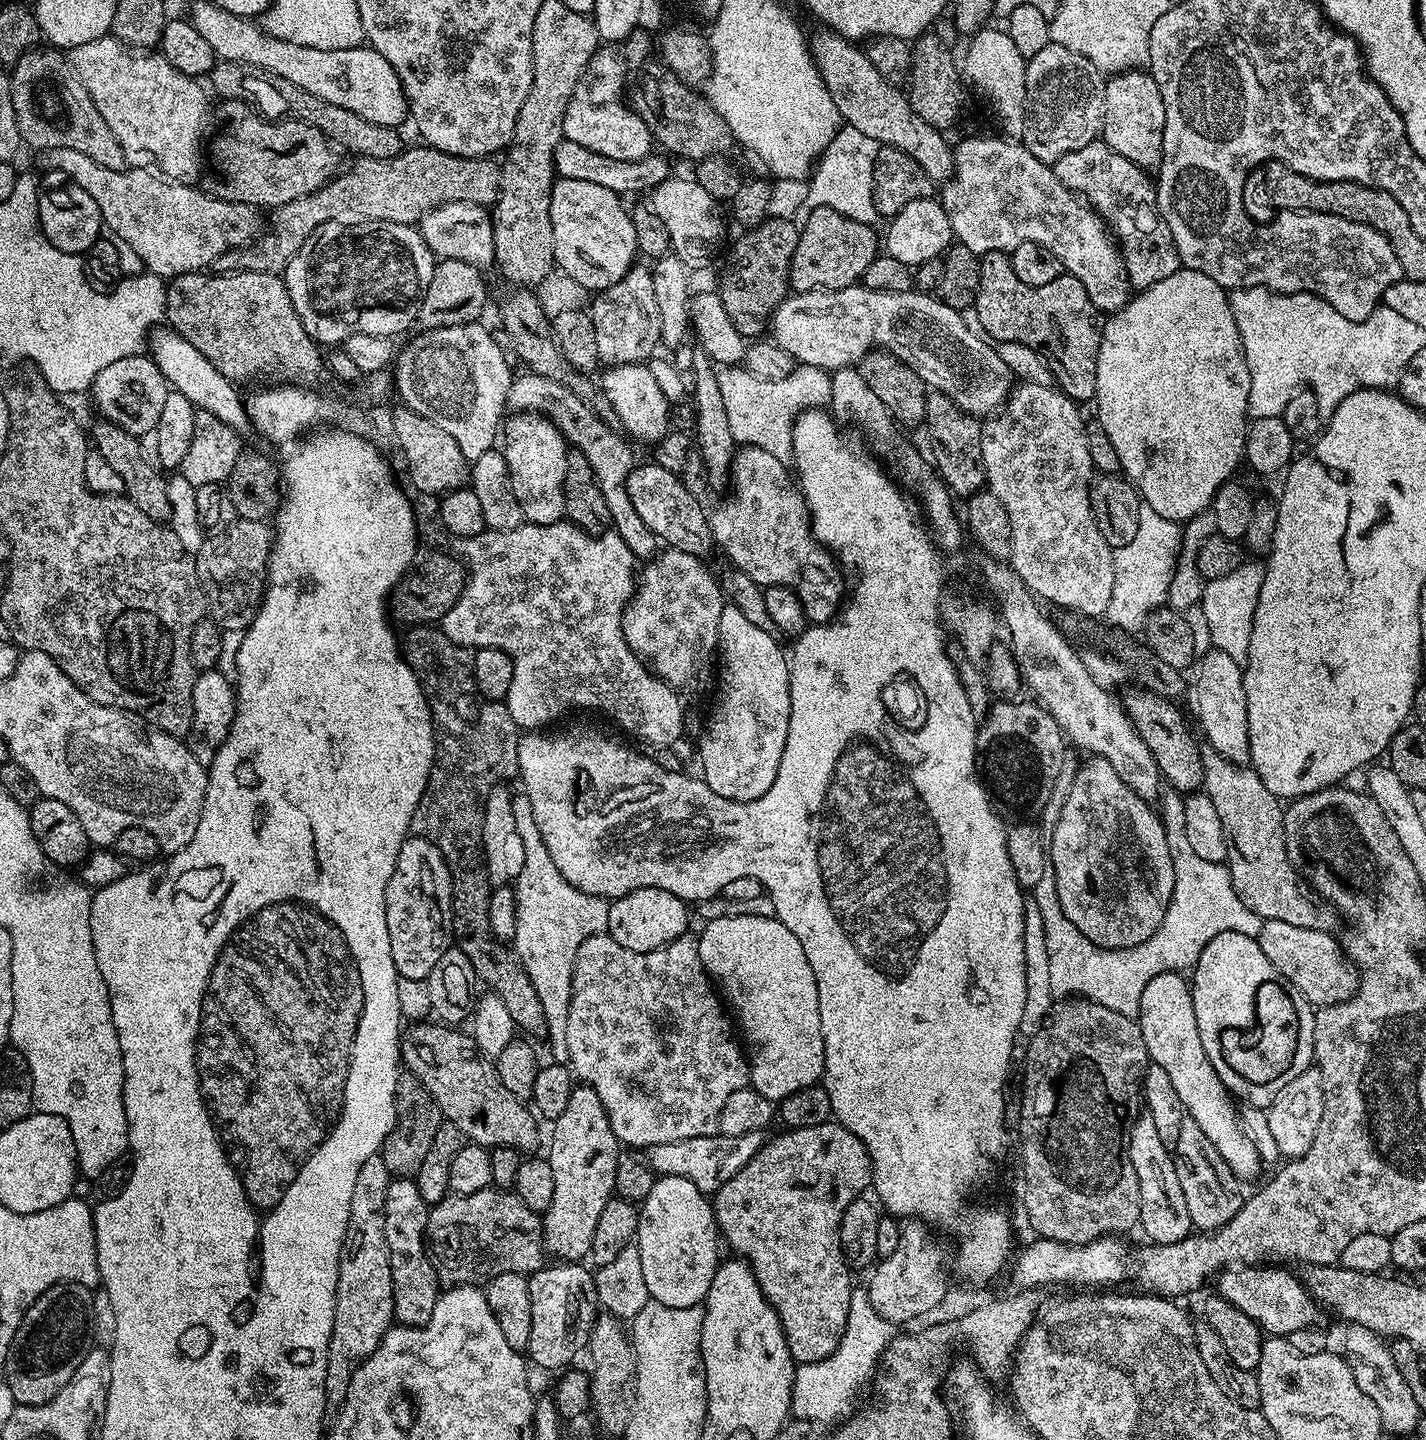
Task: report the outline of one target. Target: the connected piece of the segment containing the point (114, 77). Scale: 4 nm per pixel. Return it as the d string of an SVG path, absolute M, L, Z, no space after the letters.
M109 34L71 49L70 63L133 169L155 170L172 182L195 181L192 179L200 172L200 135L208 112L203 90L193 77L174 70L163 54L131 56L127 51L131 52Z

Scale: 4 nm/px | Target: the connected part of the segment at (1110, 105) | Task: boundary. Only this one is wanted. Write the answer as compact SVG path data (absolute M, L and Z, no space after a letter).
M1144 70L1115 73L1105 83L1104 126L1102 139L1122 158L1130 158L1145 170L1159 169L1164 153L1164 131L1166 130L1166 106L1151 74Z

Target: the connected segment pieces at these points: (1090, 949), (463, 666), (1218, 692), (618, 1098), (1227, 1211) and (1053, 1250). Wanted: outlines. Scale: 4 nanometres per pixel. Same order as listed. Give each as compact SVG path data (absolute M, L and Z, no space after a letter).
M1050 866L1042 874L1042 879L1034 889L1034 898L1038 902L1038 910L1042 913L1042 930L1046 930L1046 955L1050 958L1050 990L1053 997L1083 998L1084 995L1090 994L1090 1000L1092 1000L1096 964L1098 964L1098 945L1090 942L1090 938L1086 938L1086 934L1082 934L1082 930L1078 930L1078 926L1074 926L1074 922L1066 918L1058 902L1058 886L1054 878L1054 870Z
M418 624L407 629L408 632L405 636L402 636L402 655L406 663L408 663L414 670L414 674L418 678L418 682L424 688L424 696L428 700L429 708L432 714L432 728L435 730L435 758L432 763L431 774L428 776L427 790L422 794L422 798L418 802L418 809L414 812L414 818L412 819L411 831L417 836L425 836L430 842L434 842L438 846L438 850L442 854L442 858L446 862L446 866L450 870L452 875L452 934L454 937L455 947L462 950L462 954L466 954L466 958L470 958L470 966L474 966L477 977L481 981L484 980L489 984L487 986L493 993L496 993L506 1007L510 1011L512 1020L514 1020L516 1027L519 1031L523 1030L525 1035L528 1036L542 1036L542 1038L548 1036L548 1023L546 1022L545 1010L542 1007L542 1000L538 996L538 992L534 989L533 983L530 982L529 976L526 974L523 964L520 963L519 956L516 955L515 951L507 943L497 940L492 937L492 927L490 926L490 902L488 897L490 895L490 885L488 882L488 871L486 870L486 862L484 861L484 847L482 846L482 830L480 825L484 821L484 807L486 806L486 798L490 794L491 790L499 785L507 776L515 777L518 772L519 765L519 752L518 746L520 745L520 738L522 735L522 729L514 722L514 718L510 717L510 710L507 703L499 700L486 700L483 696L478 693L476 678L473 675L474 660L476 658L475 651L468 647L462 646L460 643L454 642L453 639L446 637L441 627L432 624Z
M1220 656L1220 664L1199 665L1200 672L1204 675L1204 681L1200 684L1200 693L1196 700L1200 703L1200 724L1204 727L1203 739L1207 747L1214 749L1218 754L1222 754L1230 762L1244 766L1249 763L1248 754L1248 707L1246 706L1246 690L1244 689L1244 674L1241 665L1234 662L1234 658Z
M607 934L586 938L578 946L566 1037L570 1068L602 1098L602 1106L621 1145L646 1150L663 1142L719 1133L726 1098L750 1084L749 1057L740 1049L733 1021L724 1017L723 1007L702 966L695 935L679 936L664 948L649 952L626 950L626 946L618 946Z
M1185 1118L1182 1131L1178 1134L1178 1146L1174 1149L1176 1173L1178 1182L1182 1185L1182 1195L1186 1197L1186 1210L1190 1210L1190 1222L1193 1229L1200 1234L1217 1232L1235 1218L1242 1203L1242 1196L1236 1193L1232 1183L1237 1183L1238 1177L1232 1173L1230 1166L1214 1150L1214 1142L1206 1138L1202 1126L1198 1122Z
M1115 1235L1103 1236L1089 1244L1063 1244L1053 1240L1033 1239L1029 1248L1019 1249L1018 1255L1011 1261L1010 1273L1012 1272L1012 1288L1016 1290L1041 1290L1047 1284L1093 1284L1096 1290L1100 1290L1103 1284L1112 1284L1124 1271L1130 1268L1130 1252L1123 1244L1123 1239Z

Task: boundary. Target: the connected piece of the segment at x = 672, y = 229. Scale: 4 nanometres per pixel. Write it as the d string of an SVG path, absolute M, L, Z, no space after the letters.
M669 176L666 182L660 183L650 194L650 207L653 212L658 214L658 218L666 225L668 239L673 255L676 255L689 270L704 270L710 264L710 256L716 251L722 238L722 218L718 212L719 203L712 195L707 193L694 178L676 178Z

